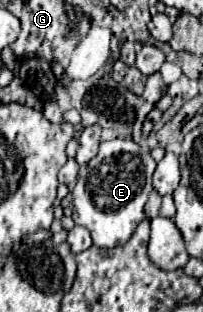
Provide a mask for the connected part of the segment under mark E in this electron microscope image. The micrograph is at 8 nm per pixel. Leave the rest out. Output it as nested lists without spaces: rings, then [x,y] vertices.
[[[111,139],[101,141],[99,153],[81,167],[75,185],[71,187],[73,197],[73,221],[91,233],[93,245],[117,247],[125,245],[133,235],[135,227],[147,217],[145,203],[153,191],[151,177],[155,161],[147,149],[137,145],[133,139]]]

